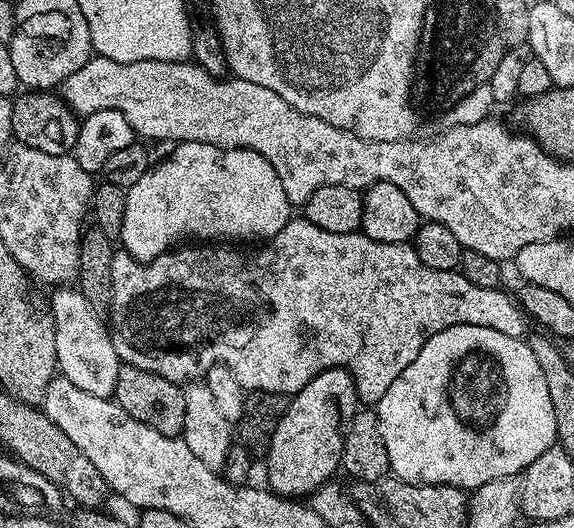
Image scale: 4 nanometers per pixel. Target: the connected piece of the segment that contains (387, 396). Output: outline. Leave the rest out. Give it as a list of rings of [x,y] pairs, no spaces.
[[[455,325],[451,329],[443,329],[443,333],[435,333],[419,349],[419,357],[391,381],[391,389],[383,393],[381,400],[375,404],[379,433],[383,433],[383,445],[387,445],[389,470],[404,483],[426,483],[427,485],[451,485],[462,489],[472,489],[479,485],[487,485],[487,481],[499,477],[520,476],[535,461],[535,457],[543,457],[549,447],[558,442],[555,414],[551,407],[550,394],[547,393],[546,380],[539,364],[525,339],[507,337],[504,333],[495,333],[495,329],[487,329],[483,325]]]

